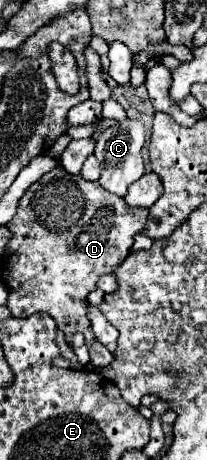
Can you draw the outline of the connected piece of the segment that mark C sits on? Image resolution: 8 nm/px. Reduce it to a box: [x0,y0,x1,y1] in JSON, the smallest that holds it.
[95,119,145,197]

